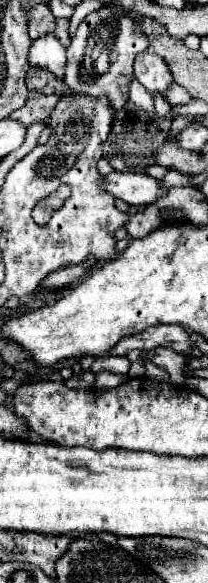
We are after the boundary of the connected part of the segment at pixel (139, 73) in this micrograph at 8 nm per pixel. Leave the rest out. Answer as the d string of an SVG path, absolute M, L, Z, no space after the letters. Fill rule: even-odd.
M144 52L136 56L134 62L134 76L138 78L138 82L142 86L146 86L150 92L166 92L166 88L172 82L172 74L168 70L168 66L164 64L164 60L156 54Z

